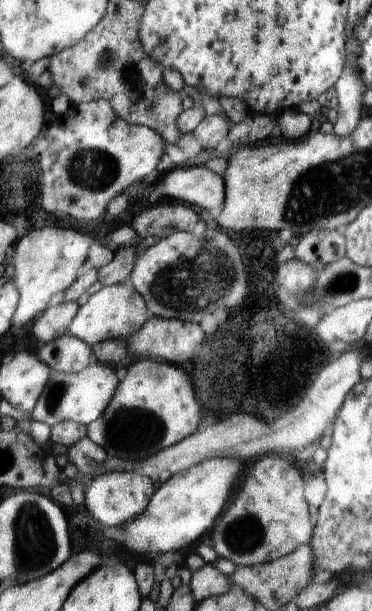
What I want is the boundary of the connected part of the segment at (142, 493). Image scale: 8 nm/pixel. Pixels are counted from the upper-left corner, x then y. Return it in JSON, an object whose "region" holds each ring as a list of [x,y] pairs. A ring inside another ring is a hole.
{"region":[[[106,471],[91,482],[86,490],[86,504],[93,516],[106,526],[122,527],[146,512],[154,492],[154,486],[147,476],[126,471]]]}

